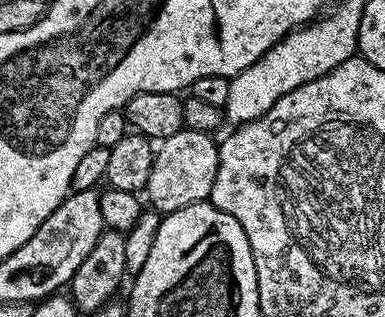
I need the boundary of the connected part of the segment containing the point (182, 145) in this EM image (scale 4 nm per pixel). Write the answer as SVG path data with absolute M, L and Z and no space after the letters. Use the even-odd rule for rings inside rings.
M182 130L168 136L157 147L152 173L148 175L145 197L150 197L149 205L165 216L180 208L188 208L188 204L205 202L212 192L212 184L216 184L216 168L218 167L219 143L204 132Z

